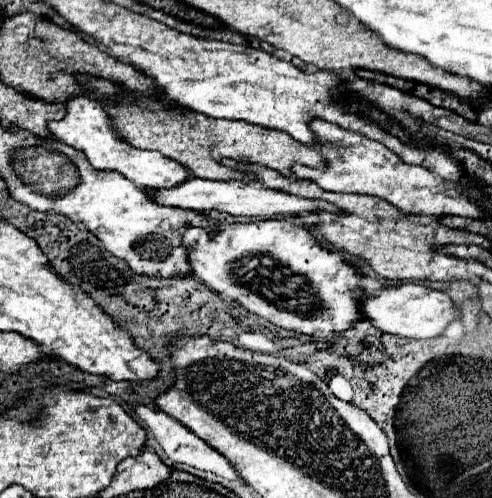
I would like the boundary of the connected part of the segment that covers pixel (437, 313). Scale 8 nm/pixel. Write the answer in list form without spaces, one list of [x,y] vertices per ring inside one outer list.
[[[404,283],[398,287],[382,287],[378,295],[362,299],[362,315],[380,331],[412,337],[412,339],[428,339],[444,333],[446,325],[458,319],[456,309],[450,297],[442,291],[428,289],[418,283]]]

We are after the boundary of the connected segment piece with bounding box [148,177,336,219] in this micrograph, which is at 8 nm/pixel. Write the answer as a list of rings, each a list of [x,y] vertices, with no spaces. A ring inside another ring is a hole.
[[[190,177],[170,189],[148,189],[150,199],[158,205],[168,205],[168,207],[180,207],[180,209],[192,209],[192,211],[204,211],[204,209],[216,209],[222,213],[230,215],[242,215],[242,217],[260,217],[260,219],[270,219],[274,215],[300,215],[304,211],[336,211],[330,203],[326,201],[312,201],[312,199],[302,199],[296,195],[288,195],[276,189],[266,189],[266,187],[256,187],[248,185],[244,181],[208,181],[200,177]]]

